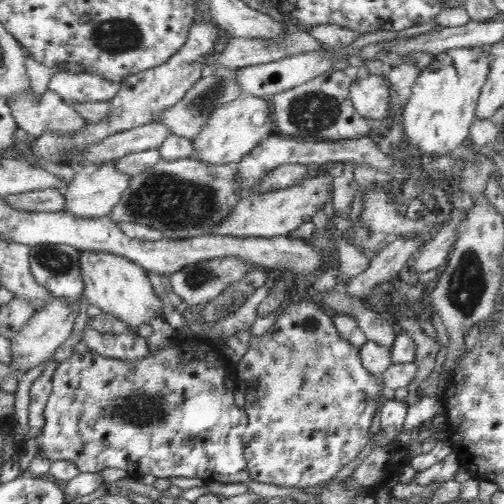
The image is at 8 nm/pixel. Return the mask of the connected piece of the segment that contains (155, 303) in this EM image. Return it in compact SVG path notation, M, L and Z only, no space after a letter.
M82 250L80 273L84 279L83 296L87 304L94 304L101 312L116 317L130 331L136 332L140 326L151 324L152 320L164 317L165 314L165 304L154 292L154 286L150 283L147 272L127 259L112 254Z

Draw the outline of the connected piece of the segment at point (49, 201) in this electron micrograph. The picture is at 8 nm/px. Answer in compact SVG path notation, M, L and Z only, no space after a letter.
M48 188L48 190L36 190L36 192L24 192L5 197L14 208L25 211L63 211L65 203L64 194L60 189Z

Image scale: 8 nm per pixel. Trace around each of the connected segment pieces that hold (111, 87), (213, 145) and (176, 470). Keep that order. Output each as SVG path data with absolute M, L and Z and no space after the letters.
M58 71L50 76L47 90L61 96L66 103L85 100L111 99L117 92L120 82L110 82L86 71Z
M245 94L232 100L213 112L206 125L192 140L193 154L204 165L236 165L258 143L274 134L274 124L270 101L263 97Z
M175 337L176 342L172 344L172 348L164 348L156 354L148 354L142 360L118 360L106 358L95 352L86 351L83 354L73 352L70 358L60 362L53 376L53 391L43 410L45 423L41 428L41 434L38 441L40 446L40 455L44 459L51 462L57 460L67 460L74 463L76 469L80 473L100 473L103 474L107 469L118 469L120 474L128 475L133 478L152 475L158 477L184 477L184 478L200 478L204 484L212 482L244 485L252 485L253 480L249 476L247 463L243 452L242 436L248 426L248 413L245 407L238 407L234 404L234 390L237 385L237 379L232 378L230 374L226 374L226 370L222 370L222 362L218 361L218 350L214 350L215 345L207 342L198 342L198 338L194 337L194 342L185 342L185 338Z

